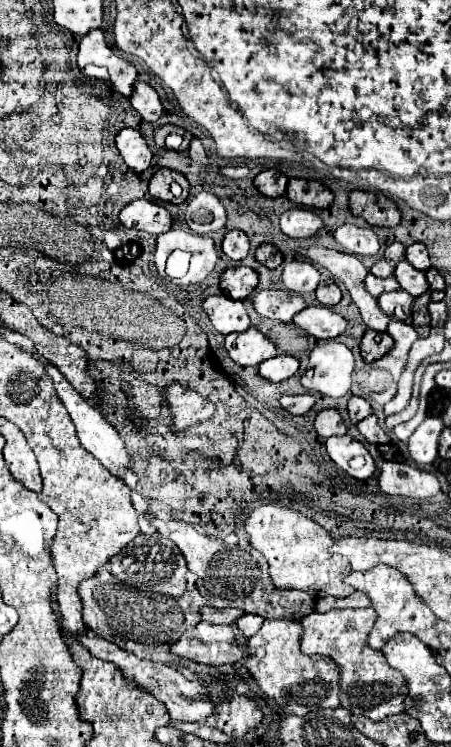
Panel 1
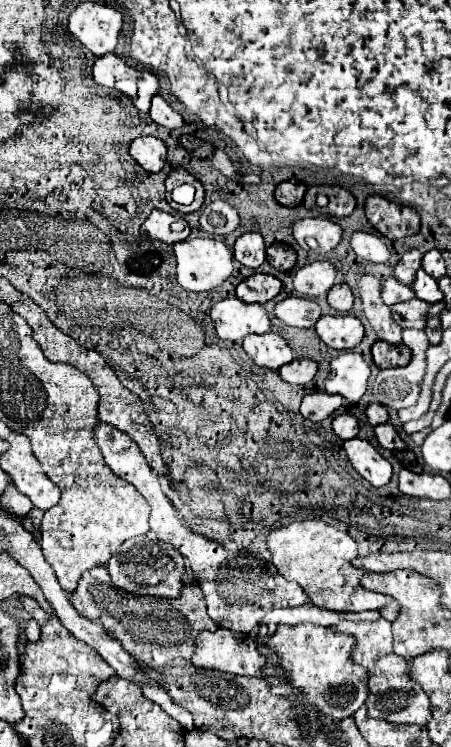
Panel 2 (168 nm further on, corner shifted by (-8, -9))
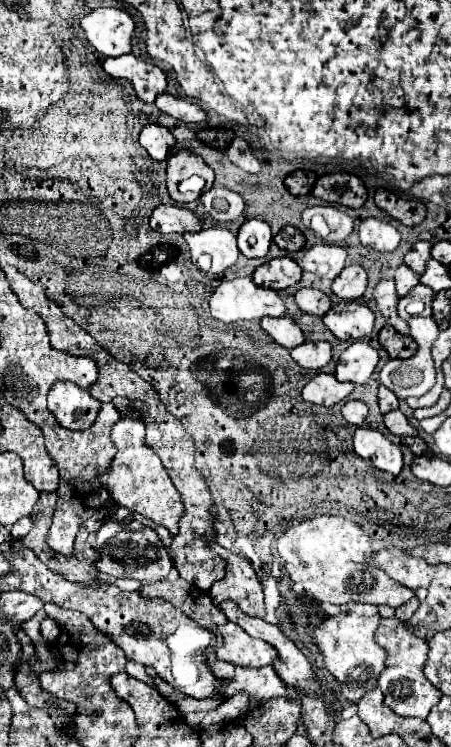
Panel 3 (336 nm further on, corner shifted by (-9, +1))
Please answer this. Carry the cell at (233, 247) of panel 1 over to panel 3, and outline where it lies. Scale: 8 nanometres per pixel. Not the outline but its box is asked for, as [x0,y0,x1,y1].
[239,220,273,258]

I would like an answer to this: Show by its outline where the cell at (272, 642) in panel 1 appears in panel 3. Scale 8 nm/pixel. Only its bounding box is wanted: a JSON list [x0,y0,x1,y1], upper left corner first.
[313,602,387,702]

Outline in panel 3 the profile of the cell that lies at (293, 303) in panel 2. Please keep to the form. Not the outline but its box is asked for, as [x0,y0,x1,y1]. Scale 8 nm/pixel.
[295,288,331,316]

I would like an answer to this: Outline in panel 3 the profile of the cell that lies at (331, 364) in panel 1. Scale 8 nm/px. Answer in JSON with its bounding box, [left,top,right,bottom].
[335,342,379,384]

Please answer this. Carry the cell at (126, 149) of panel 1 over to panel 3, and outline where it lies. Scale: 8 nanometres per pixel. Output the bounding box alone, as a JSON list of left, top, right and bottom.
[139,124,175,160]

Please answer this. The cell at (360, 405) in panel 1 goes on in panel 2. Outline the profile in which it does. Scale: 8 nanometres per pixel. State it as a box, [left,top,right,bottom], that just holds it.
[366,402,388,426]

